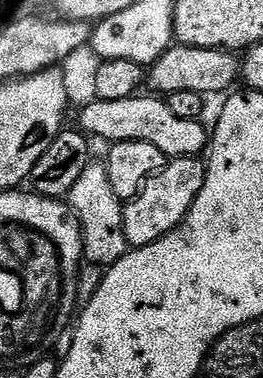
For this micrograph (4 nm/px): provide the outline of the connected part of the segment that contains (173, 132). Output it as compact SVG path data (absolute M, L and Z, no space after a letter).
M137 95L130 99L89 100L90 103L80 113L79 128L89 138L101 137L107 143L146 142L151 143L170 159L201 156L209 146L210 133L199 120L181 119L171 111L167 100L147 95Z

